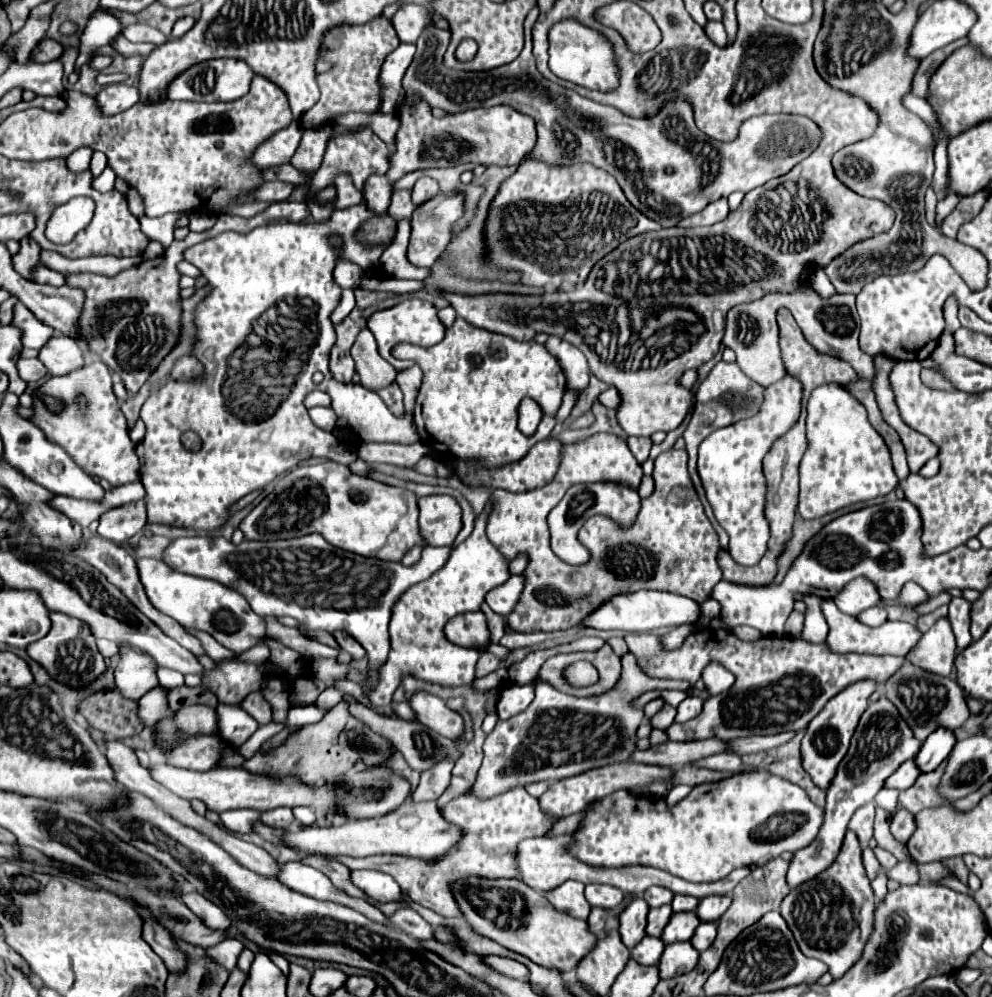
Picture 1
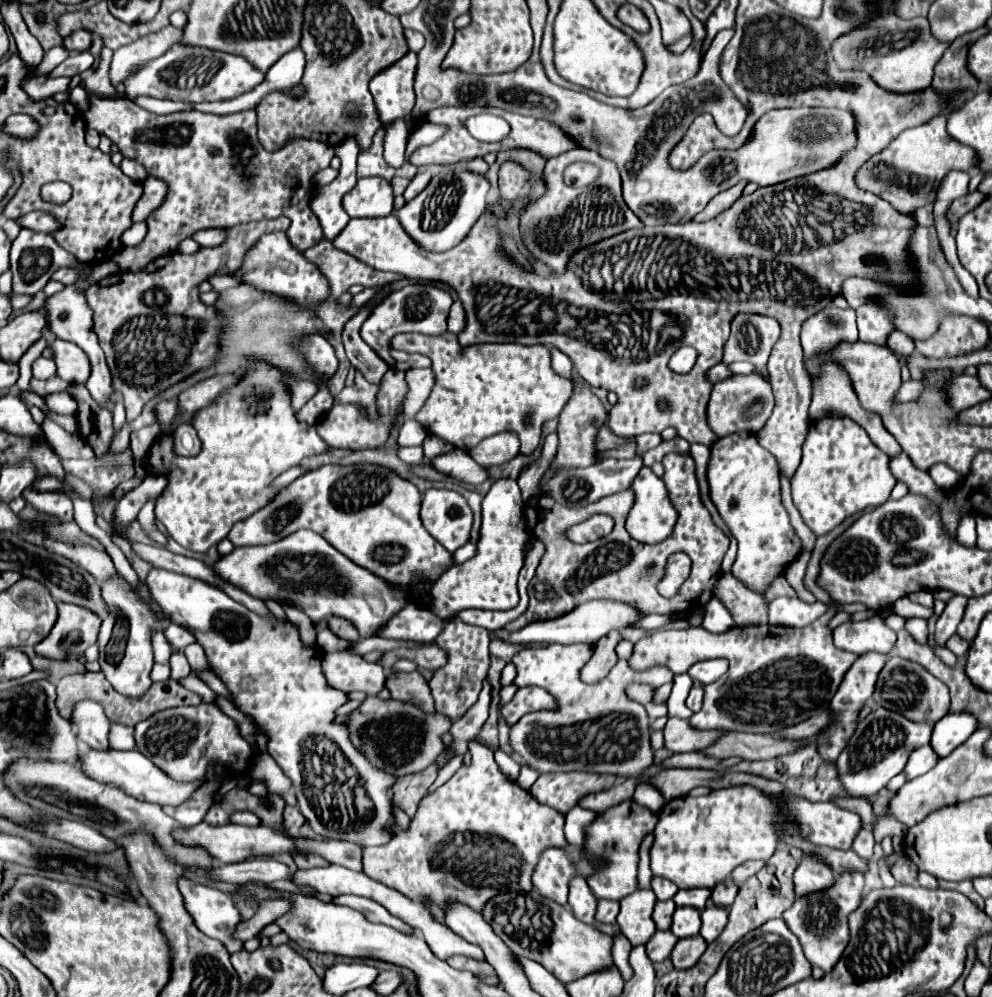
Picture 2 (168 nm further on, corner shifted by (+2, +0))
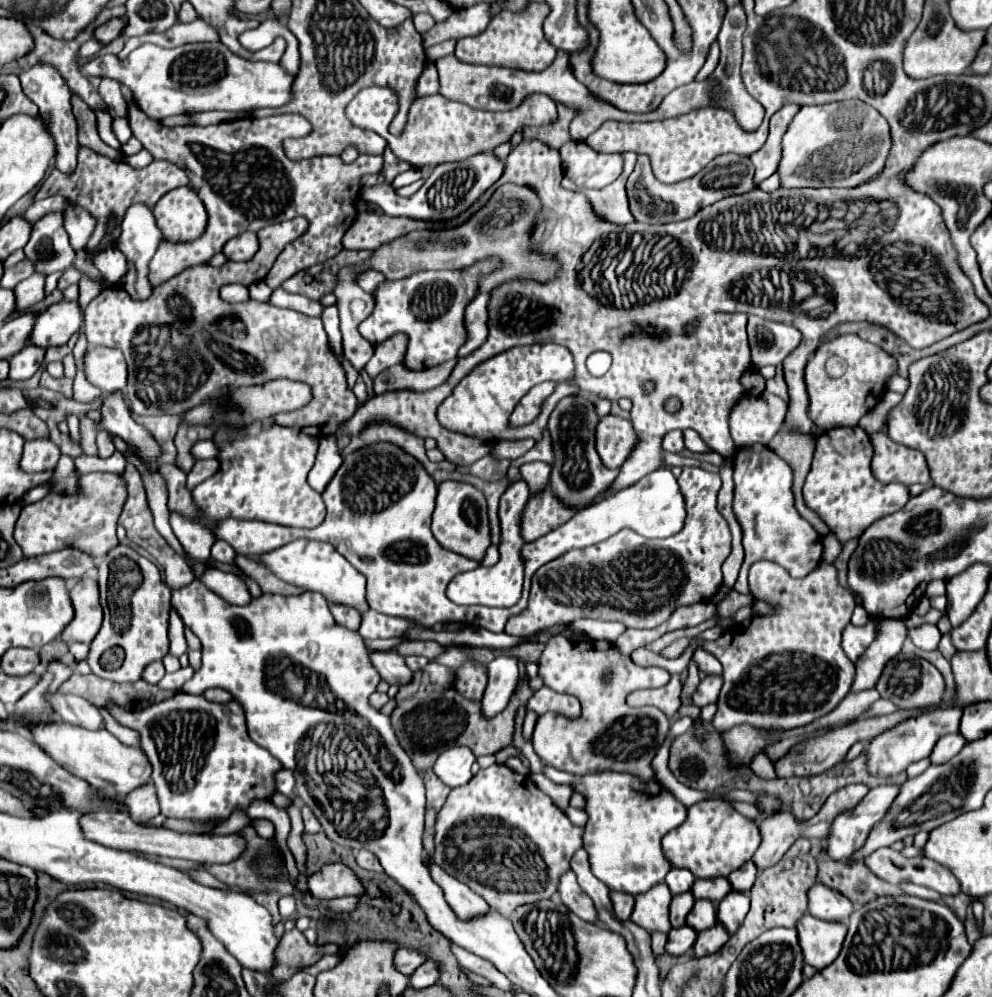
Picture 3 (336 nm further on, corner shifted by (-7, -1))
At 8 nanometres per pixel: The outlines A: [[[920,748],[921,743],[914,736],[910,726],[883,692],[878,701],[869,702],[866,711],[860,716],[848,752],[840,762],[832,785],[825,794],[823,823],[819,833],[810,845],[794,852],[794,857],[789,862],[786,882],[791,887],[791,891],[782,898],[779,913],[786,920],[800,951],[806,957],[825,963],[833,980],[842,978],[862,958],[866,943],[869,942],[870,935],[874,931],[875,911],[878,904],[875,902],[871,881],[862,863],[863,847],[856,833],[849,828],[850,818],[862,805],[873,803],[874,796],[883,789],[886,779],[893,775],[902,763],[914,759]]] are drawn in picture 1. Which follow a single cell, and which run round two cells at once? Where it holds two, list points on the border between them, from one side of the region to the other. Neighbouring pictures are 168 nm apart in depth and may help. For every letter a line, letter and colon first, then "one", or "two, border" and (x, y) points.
A: two, border (848, 827), (835, 859), (818, 874), (791, 888)

